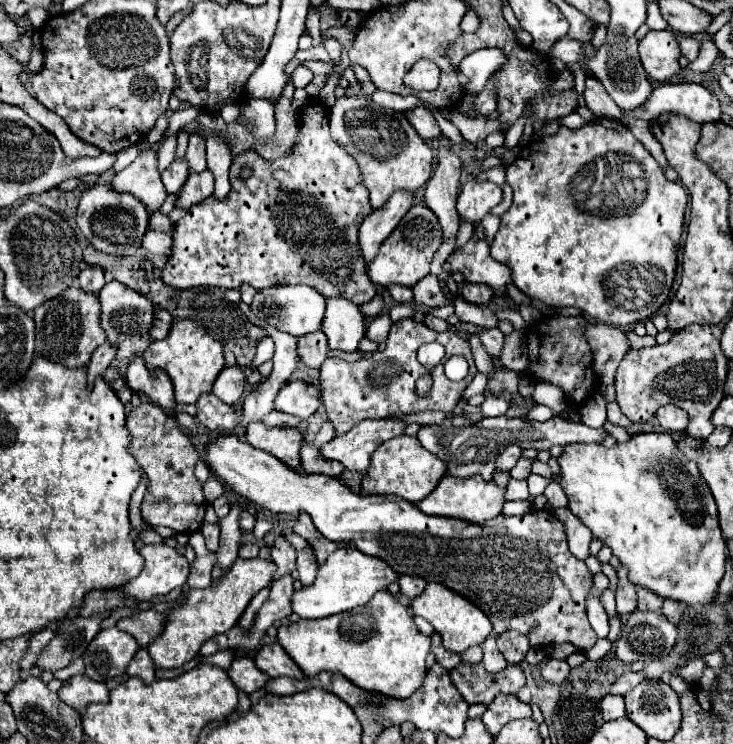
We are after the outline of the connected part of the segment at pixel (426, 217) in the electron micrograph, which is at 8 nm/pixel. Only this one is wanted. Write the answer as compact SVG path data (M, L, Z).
M414 205L402 217L402 223L382 243L376 259L368 265L368 277L372 279L372 283L384 285L384 287L392 283L414 287L422 277L428 275L430 261L438 251L440 243L442 243L442 231L436 215L432 215L432 211L428 211L428 207L424 205Z

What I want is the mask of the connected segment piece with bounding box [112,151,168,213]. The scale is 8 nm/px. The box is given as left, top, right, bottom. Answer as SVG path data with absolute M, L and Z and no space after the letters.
M152 151L140 153L132 165L116 173L112 179L112 189L116 193L134 195L148 209L148 213L158 211L168 195L160 181L158 161Z

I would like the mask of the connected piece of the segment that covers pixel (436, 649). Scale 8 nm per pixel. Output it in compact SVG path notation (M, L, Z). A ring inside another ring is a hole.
M434 633L434 635L432 635L432 647L430 647L430 651L434 653L436 661L438 661L444 669L448 669L448 671L462 663L462 657L460 657L458 653L450 653L450 651L446 651L446 649L442 647L438 633Z

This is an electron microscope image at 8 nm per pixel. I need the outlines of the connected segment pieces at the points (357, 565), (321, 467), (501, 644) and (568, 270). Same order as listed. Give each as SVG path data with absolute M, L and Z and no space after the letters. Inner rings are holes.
M354 545L342 547L342 549L334 551L332 555L328 555L326 563L318 569L314 585L310 585L308 589L302 587L300 591L294 593L294 597L292 597L294 613L300 615L300 619L322 619L322 617L328 617L334 613L362 607L378 591L382 591L390 583L398 581L398 577L400 575L392 567L388 567L388 563L384 563L382 559L376 559L372 555L364 555Z
M302 445L300 459L302 459L302 469L306 473L322 473L322 475L328 475L328 477L340 477L344 473L342 463L320 457L318 449L314 449L310 445Z
M506 631L504 635L498 635L498 649L508 661L508 665L520 665L530 649L530 643L526 635L520 635L516 631Z
M596 119L576 131L572 131L568 127L560 127L560 131L552 137L544 137L544 139L526 143L520 149L520 155L516 157L516 161L512 161L512 165L506 169L506 181L514 191L514 203L502 215L502 225L490 245L490 253L496 261L506 263L512 269L512 281L522 293L526 293L530 299L538 299L550 307L576 307L596 323L606 323L606 325L622 327L622 329L630 327L638 321L650 319L652 315L656 315L660 311L660 307L666 303L666 299L670 295L670 289L672 289L672 283L676 277L676 257L678 257L678 249L680 249L680 237L684 233L684 211L688 205L688 193L680 183L672 183L664 177L660 165L654 161L654 157L648 153L648 149L632 135L632 131L628 131L628 127L624 127L622 121ZM596 181L598 183L600 181L630 181L630 195L622 195L620 187L618 187L618 191L616 191L616 187L594 189Z

